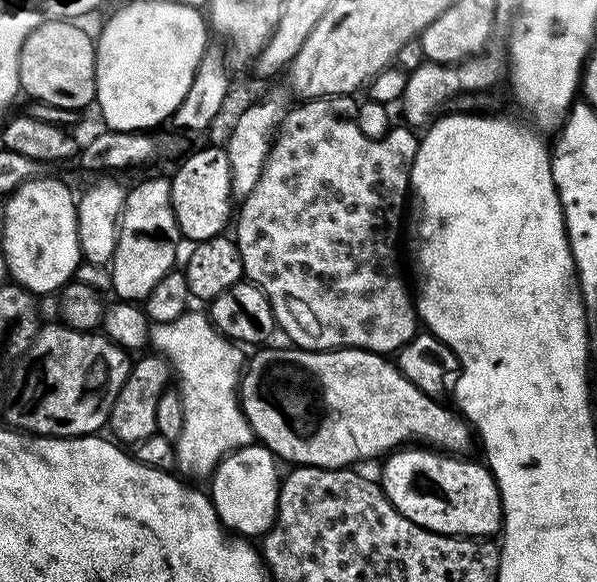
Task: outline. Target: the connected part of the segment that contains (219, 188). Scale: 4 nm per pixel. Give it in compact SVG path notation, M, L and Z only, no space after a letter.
M224 148L203 149L195 154L177 175L172 177L169 194L175 219L186 242L204 243L213 240L214 237L222 236L228 225L230 228L231 218L235 213L233 172L228 152Z

